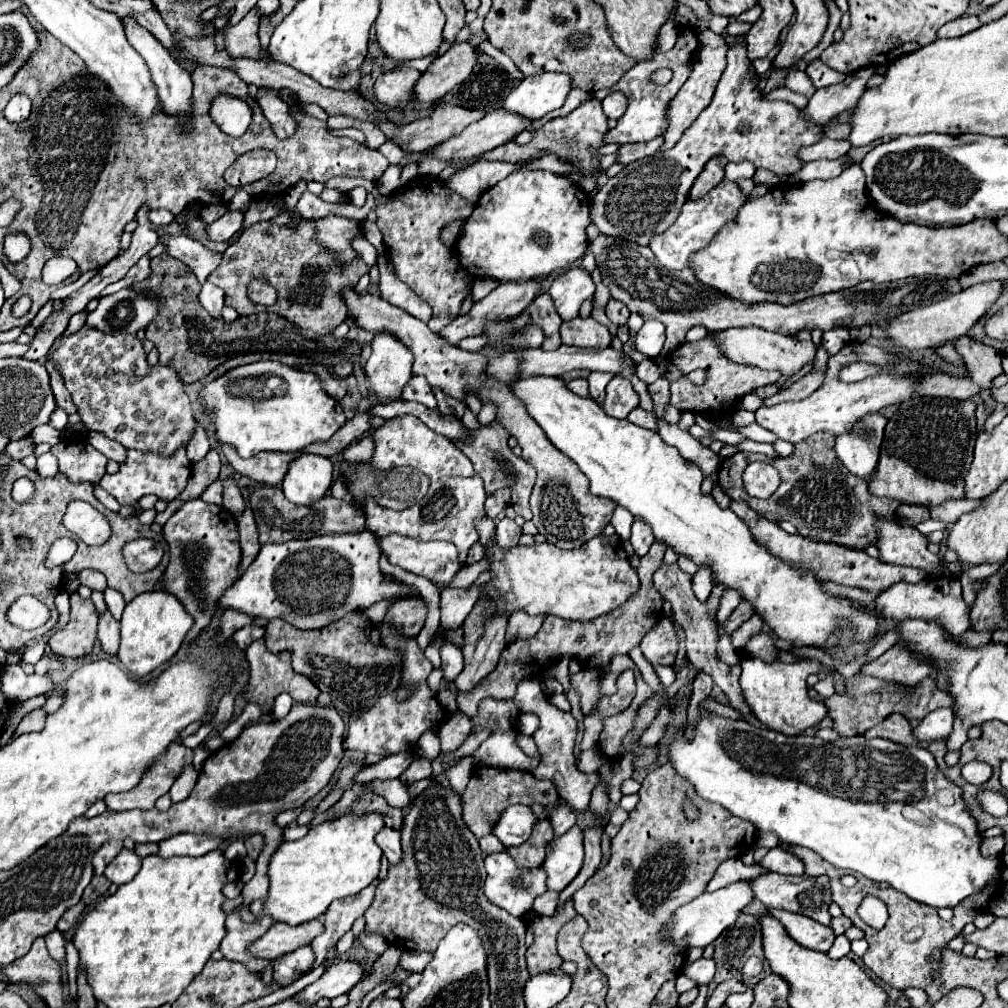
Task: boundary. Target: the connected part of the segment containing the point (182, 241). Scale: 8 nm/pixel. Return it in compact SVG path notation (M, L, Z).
M161 235L161 245L165 247L167 255L183 261L185 265L191 265L200 284L207 281L207 275L221 261L221 253L207 253L207 249L203 249L203 245L199 245L197 241L191 241L185 235L171 235L167 239L165 239L165 235Z

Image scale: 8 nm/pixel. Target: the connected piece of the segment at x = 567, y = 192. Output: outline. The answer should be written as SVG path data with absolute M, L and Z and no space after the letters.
M515 171L479 197L457 241L461 265L475 277L527 281L567 269L587 249L591 199L551 171Z

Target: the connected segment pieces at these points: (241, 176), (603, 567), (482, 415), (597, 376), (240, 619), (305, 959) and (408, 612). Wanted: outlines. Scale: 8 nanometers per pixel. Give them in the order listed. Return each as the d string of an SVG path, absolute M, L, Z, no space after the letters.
M269 149L247 151L233 161L233 165L225 171L225 181L233 187L241 187L245 183L253 183L261 177L267 177L275 169L277 157Z
M485 517L481 521L477 521L477 529L479 529L479 535L481 535L481 545L485 547L487 555L493 557L491 561L491 573L495 573L495 581L489 583L489 587L481 593L481 595L491 595L497 603L497 613L503 613L503 611L517 611L517 609L523 609L527 611L529 615L557 615L557 617L563 617L563 619L595 619L599 615L605 615L617 607L621 607L629 597L633 597L641 583L639 583L639 577L637 577L637 571L631 567L629 563L629 557L625 553L625 549L621 549L621 539L617 535L597 535L593 537L591 541L587 541L585 545L577 547L577 549L571 549L571 551L565 551L565 549L559 549L551 543L535 543L531 547L513 547L513 549L499 549L493 535L495 535L495 523Z
M488 403L482 406L482 409L477 416L477 419L481 425L490 425L493 421L495 421L496 413L497 407L495 407L495 404Z
M591 373L589 377L587 377L587 381L589 381L589 395L593 397L593 399L597 399L599 403L603 403L603 393L605 393L605 385L607 385L607 381L611 381L611 373Z
M233 609L223 611L223 615L219 617L219 623L221 623L221 627L219 627L219 641L229 639L237 629L249 625L251 621L253 621L251 615L243 615L243 613L233 611Z
M299 947L291 953L285 953L273 961L273 979L279 981L281 985L289 985L297 981L305 969L311 967L311 961L313 951L309 947Z
M407 597L395 601L395 605L389 607L385 621L395 625L403 635L415 637L419 635L423 623L427 617L427 603L423 597Z

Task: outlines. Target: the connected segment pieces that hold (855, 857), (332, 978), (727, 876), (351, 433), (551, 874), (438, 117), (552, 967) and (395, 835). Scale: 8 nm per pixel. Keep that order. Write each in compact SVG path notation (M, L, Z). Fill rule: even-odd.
M707 709L699 711L697 723L693 725L693 739L685 737L687 727L689 725L681 725L671 735L671 743L667 747L667 757L669 757L669 763L673 765L673 769L695 787L695 791L697 791L697 795L701 799L705 799L709 803L723 805L729 813L733 813L735 817L741 817L741 819L753 823L759 831L775 833L781 843L807 847L807 849L819 853L823 859L827 859L835 867L857 871L857 873L861 873L861 875L865 875L865 877L869 877L869 879L873 879L877 883L885 881L893 889L909 895L911 899L915 899L919 903L933 905L937 909L939 907L955 907L961 899L965 899L965 897L973 895L975 891L983 889L985 885L989 885L995 879L995 875L999 875L999 859L995 859L995 857L987 859L987 857L983 857L979 853L981 837L979 837L975 819L967 813L967 805L965 805L965 801L961 797L961 789L943 777L943 773L937 769L937 763L935 763L933 755L927 749L923 749L923 747L917 747L917 745L905 747L905 745L899 745L899 743L893 743L893 741L887 741L887 739L871 739L871 743L869 743L869 739L865 739L861 735L857 735L857 737L843 737L843 739L833 741L833 743L825 743L819 737L807 737L807 735L785 737L785 735L781 735L777 731L755 727L753 723L747 723L743 719L733 721L729 717L717 715L717 713L707 711Z
M349 959L339 961L333 967L329 967L319 981L307 985L299 993L299 999L303 1001L303 1005L313 1007L319 997L333 999L333 997L345 995L345 993L349 993L349 989L355 983L361 981L363 973L365 973L365 969L363 969L363 965L359 961L349 961Z
M739 857L737 859L727 859L727 861L723 861L719 865L715 877L707 885L707 891L721 889L721 887L725 887L725 885L729 885L733 881L739 881L739 879L749 879L751 881L751 879L757 879L757 877L761 877L765 873L769 873L769 871L765 867L761 867L761 865L755 865L755 863L745 865Z
M359 411L355 413L355 417L351 421L347 421L333 437L331 441L323 441L323 443L315 443L309 445L307 449L303 449L305 453L315 453L315 455L323 455L323 457L333 457L337 453L341 453L345 447L349 447L355 439L363 437L369 429L371 429L371 413L367 411Z
M575 825L563 837L553 839L547 845L547 857L543 869L547 871L547 887L563 891L583 867L583 831Z
M441 105L433 111L431 117L403 125L403 133L395 143L403 151L427 151L437 143L443 143L459 135L469 123L485 117L483 109L465 109L459 105Z
M567 901L555 915L551 917L525 917L527 923L533 923L535 941L527 949L527 969L529 973L537 971L537 967L543 967L541 971L559 971L563 959L557 953L557 933L559 929L569 923L577 915L573 901Z
M385 827L383 833L379 833L379 837L375 837L377 845L383 849L383 855L389 859L391 865L399 865L401 863L401 833L395 829Z

